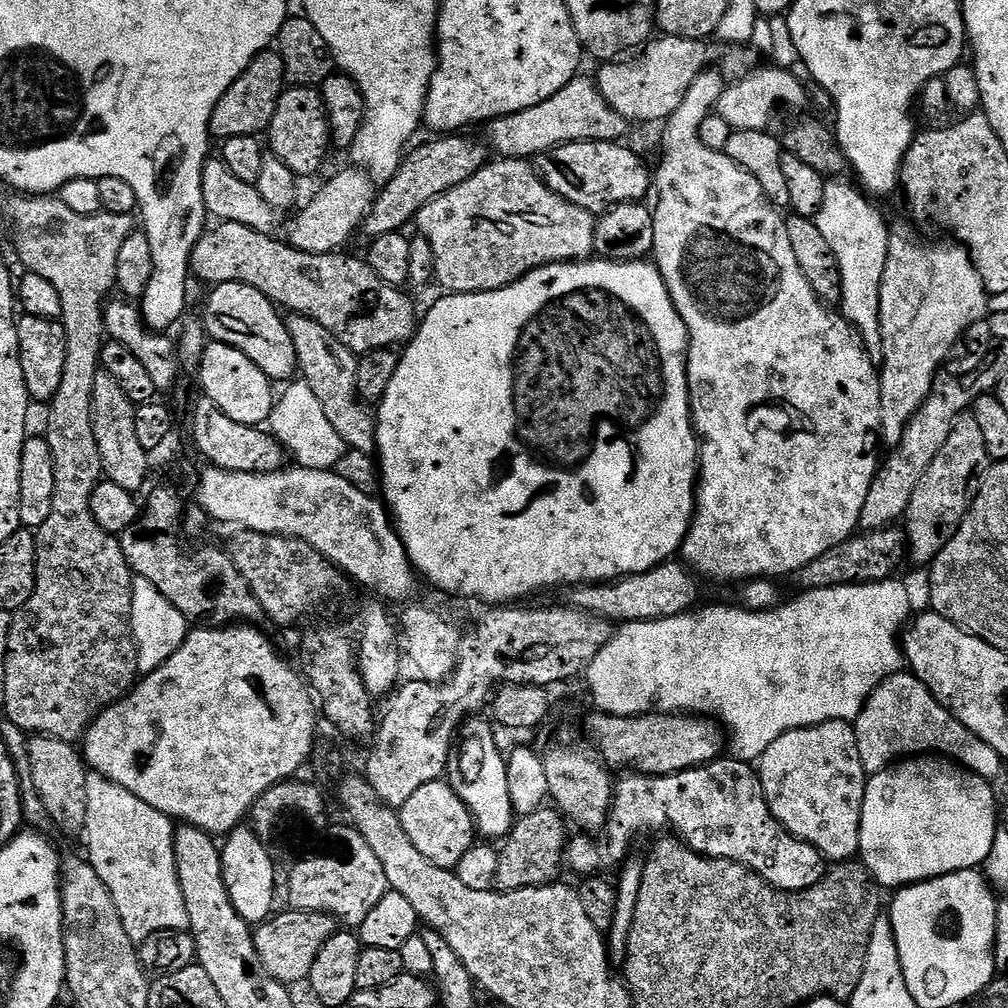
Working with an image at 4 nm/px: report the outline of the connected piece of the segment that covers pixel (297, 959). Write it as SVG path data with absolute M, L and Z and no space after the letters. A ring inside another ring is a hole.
M287 910L279 916L273 915L255 929L256 953L266 966L266 970L285 986L293 986L301 980L307 981L310 970L314 966L314 958L318 958L318 950L330 942L330 938L338 931L337 917L327 912L302 912Z

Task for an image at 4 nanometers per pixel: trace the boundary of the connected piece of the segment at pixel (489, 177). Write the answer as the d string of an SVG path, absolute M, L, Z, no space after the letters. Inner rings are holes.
M497 159L485 164L478 174L466 182L446 190L425 204L414 224L419 235L428 237L434 250L434 276L448 294L461 292L493 292L520 280L527 272L546 264L566 264L587 260L593 255L597 217L554 194L536 174L527 159Z

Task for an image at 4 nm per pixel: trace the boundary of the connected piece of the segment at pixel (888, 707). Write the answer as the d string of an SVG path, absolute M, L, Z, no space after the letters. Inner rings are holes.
M901 670L873 688L864 709L854 721L858 754L865 773L883 772L894 758L912 758L917 754L939 754L985 780L995 781L1002 761L1000 755L970 730L966 730L930 694L918 677Z

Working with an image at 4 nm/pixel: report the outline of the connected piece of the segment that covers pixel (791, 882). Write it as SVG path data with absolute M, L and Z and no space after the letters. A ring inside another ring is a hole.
M721 758L719 760L713 760L711 764L704 764L701 768L687 768L684 772L675 772L669 776L641 776L639 774L624 774L621 780L617 779L614 784L614 791L612 793L612 808L609 810L607 824L602 829L602 837L600 841L596 841L591 835L588 834L576 834L567 841L566 851L566 864L570 866L576 872L581 872L581 877L587 878L593 874L603 873L603 868L615 869L617 866L625 863L628 851L632 848L632 843L635 842L639 836L648 836L651 832L660 832L656 834L664 834L671 830L679 839L683 840L689 848L692 848L700 856L713 856L719 860L733 860L738 862L742 866L751 868L761 878L763 878L768 884L773 884L776 888L781 888L783 892L797 892L798 890L806 890L810 886L814 886L824 876L826 871L825 865L822 863L822 857L818 849L814 846L810 846L806 842L802 842L798 838L794 838L787 832L778 821L772 817L772 812L768 808L768 803L764 797L764 791L760 785L760 778L757 769L753 767L751 763L738 760L735 758Z

